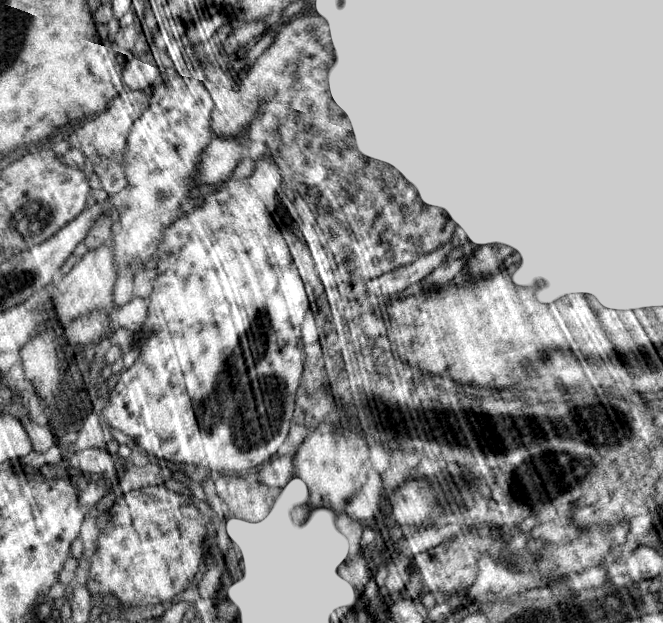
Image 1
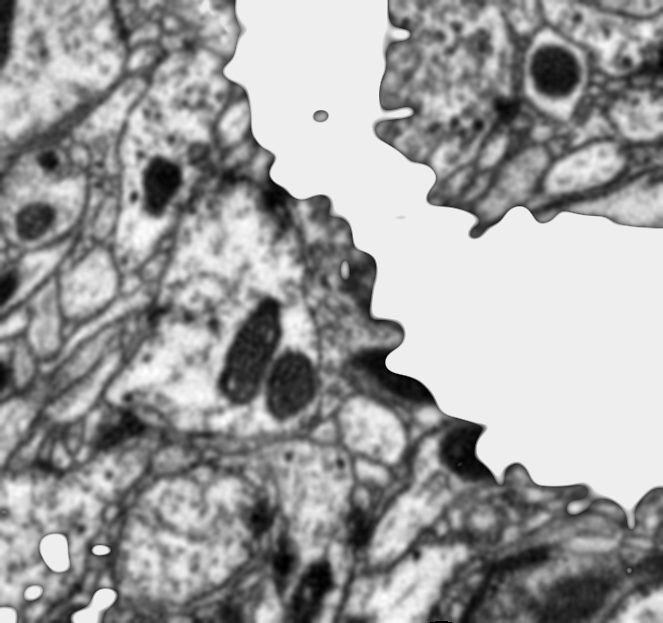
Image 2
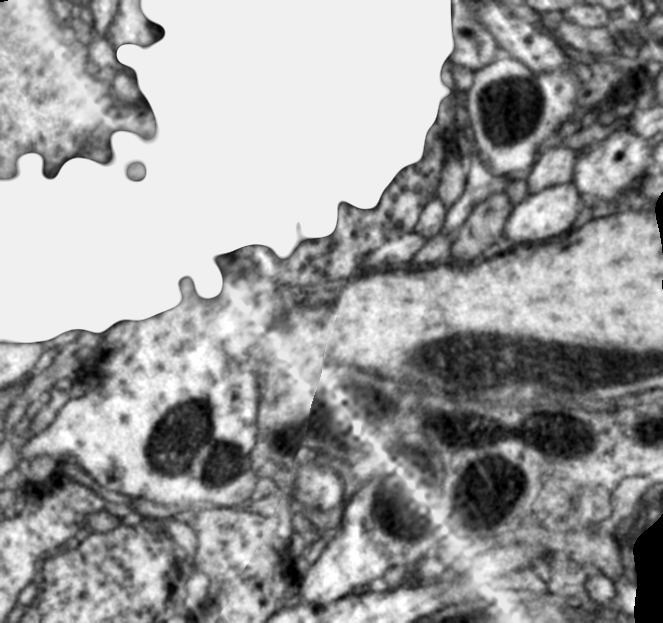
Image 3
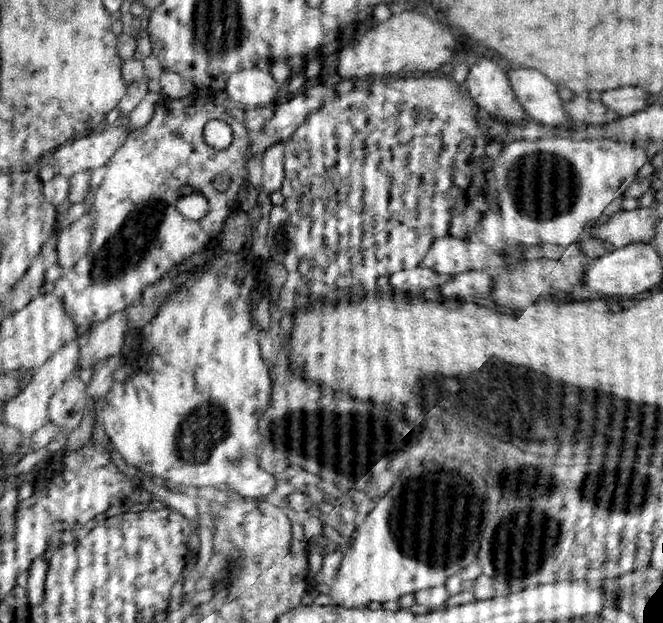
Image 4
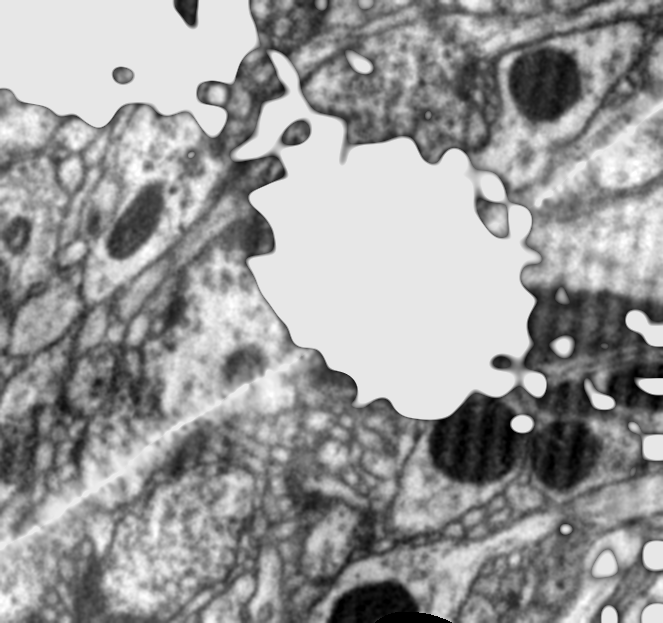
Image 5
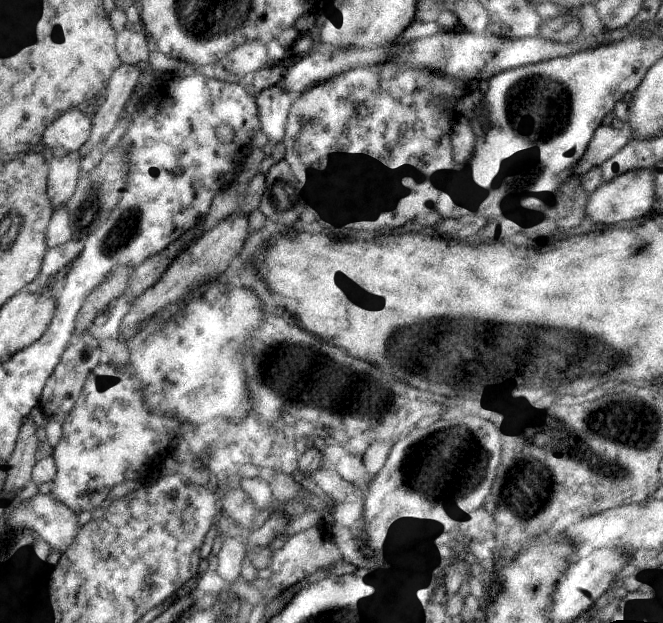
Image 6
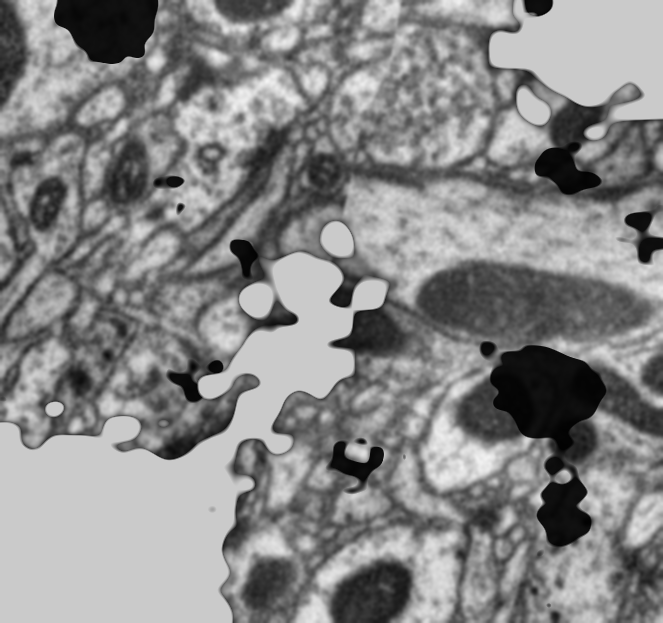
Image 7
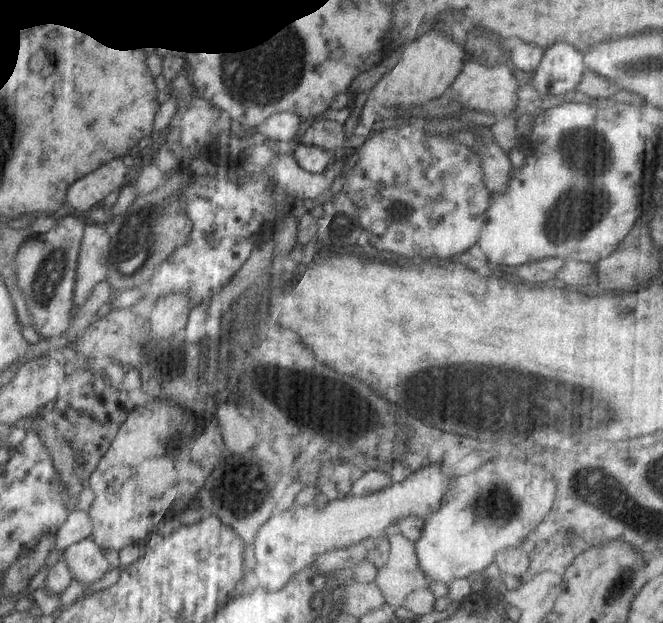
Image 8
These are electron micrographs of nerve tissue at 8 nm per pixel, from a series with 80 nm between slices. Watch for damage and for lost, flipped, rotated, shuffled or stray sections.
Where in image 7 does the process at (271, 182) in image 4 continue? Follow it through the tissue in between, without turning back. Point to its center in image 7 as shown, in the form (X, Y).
(313, 80)

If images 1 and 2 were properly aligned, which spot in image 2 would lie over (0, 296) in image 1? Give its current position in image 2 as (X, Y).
(7, 291)

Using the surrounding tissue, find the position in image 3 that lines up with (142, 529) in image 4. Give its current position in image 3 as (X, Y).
(129, 545)

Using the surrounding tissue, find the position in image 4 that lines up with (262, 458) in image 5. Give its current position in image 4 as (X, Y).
(203, 510)

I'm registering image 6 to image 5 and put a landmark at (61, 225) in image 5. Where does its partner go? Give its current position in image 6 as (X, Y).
(50, 223)

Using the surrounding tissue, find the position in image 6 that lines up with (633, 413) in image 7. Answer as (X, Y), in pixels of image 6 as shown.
(586, 461)

